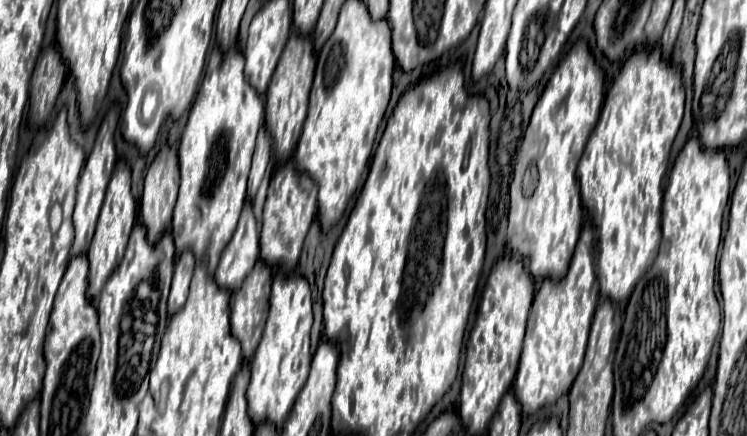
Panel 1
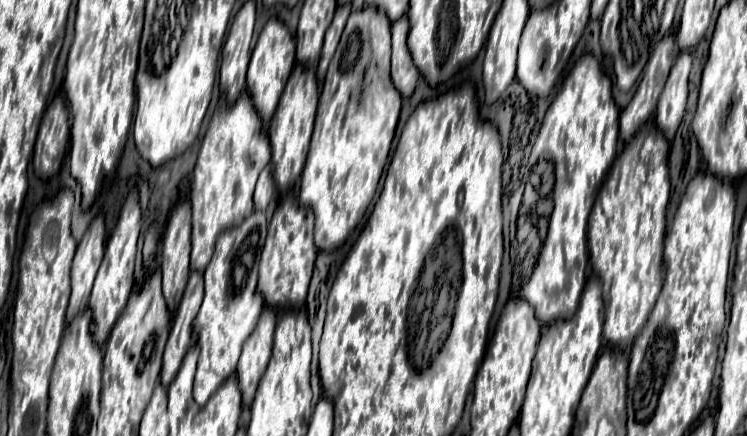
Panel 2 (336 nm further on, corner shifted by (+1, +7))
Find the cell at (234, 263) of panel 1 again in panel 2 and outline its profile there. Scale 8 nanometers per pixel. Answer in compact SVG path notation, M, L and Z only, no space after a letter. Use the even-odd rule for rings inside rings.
M253 212L241 226L233 230L233 234L223 232L217 240L213 260L209 262L203 274L205 276L203 308L193 324L193 330L197 332L197 344L201 350L195 384L193 384L193 398L199 406L203 406L209 400L209 396L217 390L217 386L235 372L241 346L247 340L247 336L253 332L259 312L265 306L263 296L257 292L259 252L263 250L263 240L267 234L265 214ZM233 234L235 234L235 242L233 242Z

